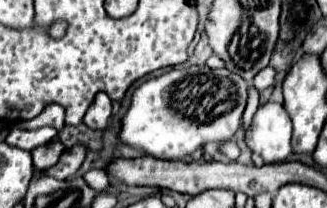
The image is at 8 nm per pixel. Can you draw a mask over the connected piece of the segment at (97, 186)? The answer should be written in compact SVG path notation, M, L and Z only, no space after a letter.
M90 170L90 172L84 174L84 180L92 190L98 190L98 192L102 192L102 190L106 190L110 186L108 174L104 170Z

